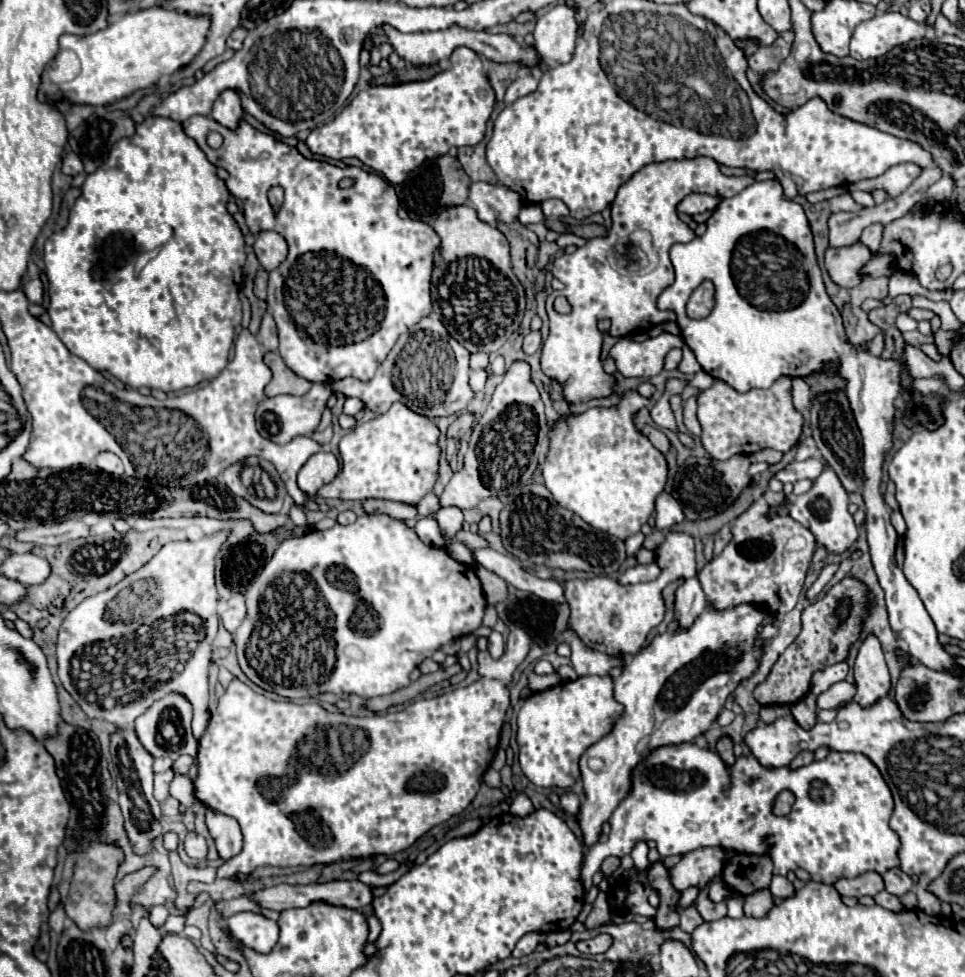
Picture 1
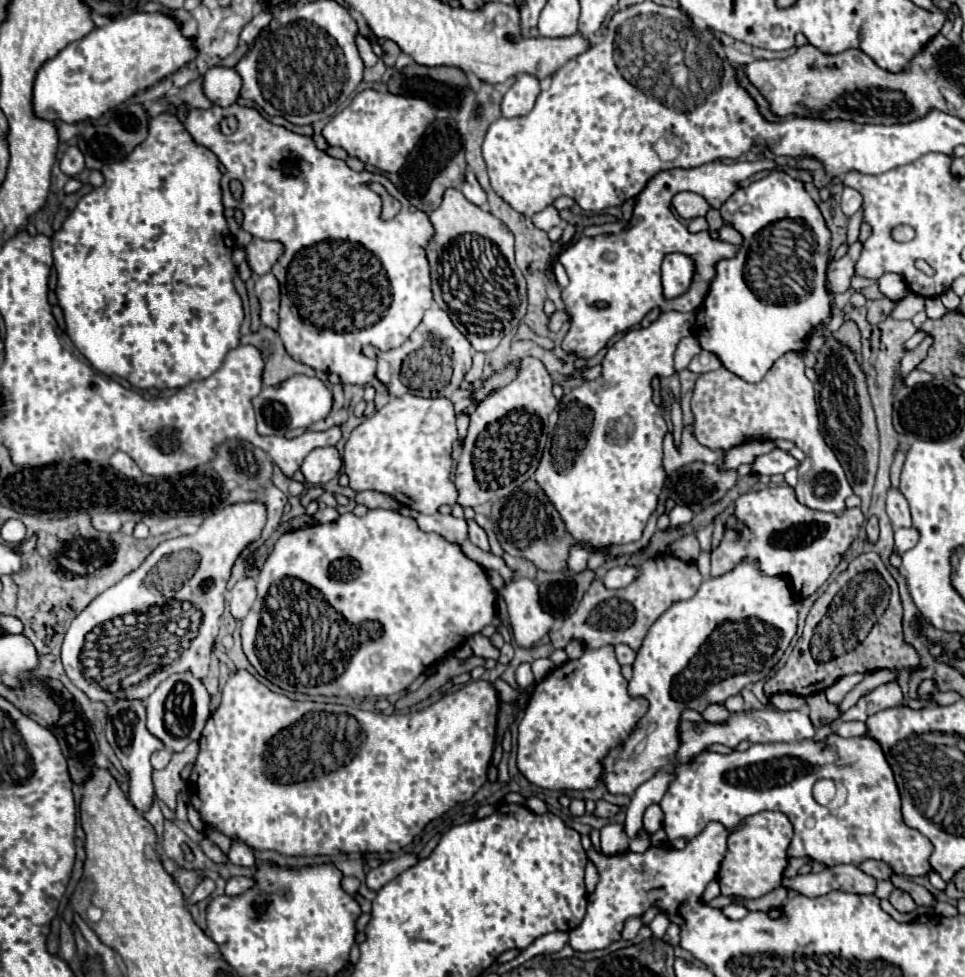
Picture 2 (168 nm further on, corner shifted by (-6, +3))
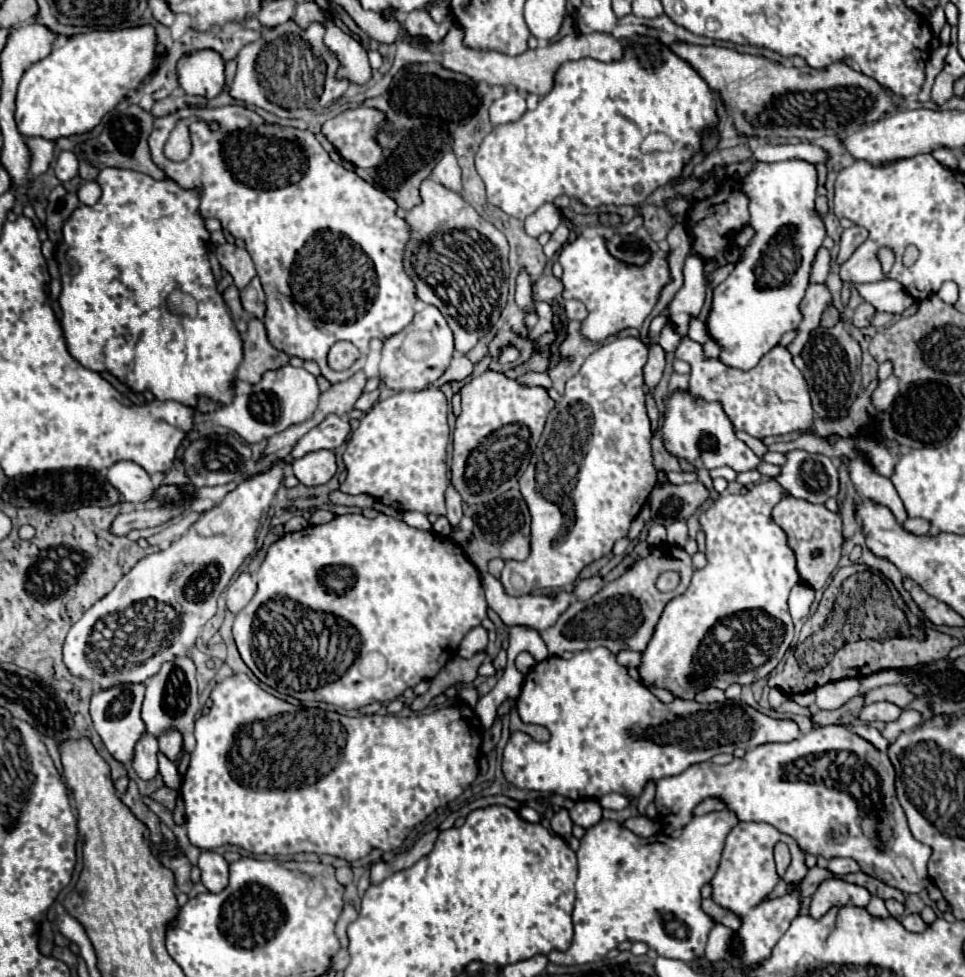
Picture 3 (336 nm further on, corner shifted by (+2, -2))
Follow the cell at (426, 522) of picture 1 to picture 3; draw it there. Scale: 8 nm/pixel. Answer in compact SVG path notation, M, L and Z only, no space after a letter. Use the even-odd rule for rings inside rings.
M404 511L404 513L402 513L402 519L404 519L410 527L416 527L416 529L428 531L428 529L432 527L432 525L428 523L426 515L424 515L424 513L418 513L418 511Z

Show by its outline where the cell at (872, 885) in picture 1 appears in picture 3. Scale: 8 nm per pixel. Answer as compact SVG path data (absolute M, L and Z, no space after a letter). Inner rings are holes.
M830 879L830 881L824 881L814 893L810 903L810 915L814 919L820 919L832 907L846 907L846 905L866 907L868 901L870 901L870 893L864 887L858 887L840 879Z

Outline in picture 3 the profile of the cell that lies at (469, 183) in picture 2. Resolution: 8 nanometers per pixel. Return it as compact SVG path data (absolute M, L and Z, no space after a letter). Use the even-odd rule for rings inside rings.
M444 153L432 171L432 179L440 181L444 187L452 191L462 191L462 177L460 177L460 167L454 157L454 153Z

